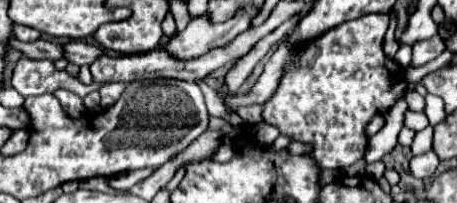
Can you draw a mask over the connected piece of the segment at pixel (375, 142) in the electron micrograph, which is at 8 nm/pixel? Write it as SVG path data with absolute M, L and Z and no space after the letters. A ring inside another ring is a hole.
M404 97L400 103L396 103L396 107L392 107L392 111L386 113L386 125L384 129L380 129L376 135L372 135L368 139L368 149L366 149L366 163L370 161L380 161L384 155L388 155L396 143L398 143L398 133L402 129L402 117L404 117L404 111L408 109Z

